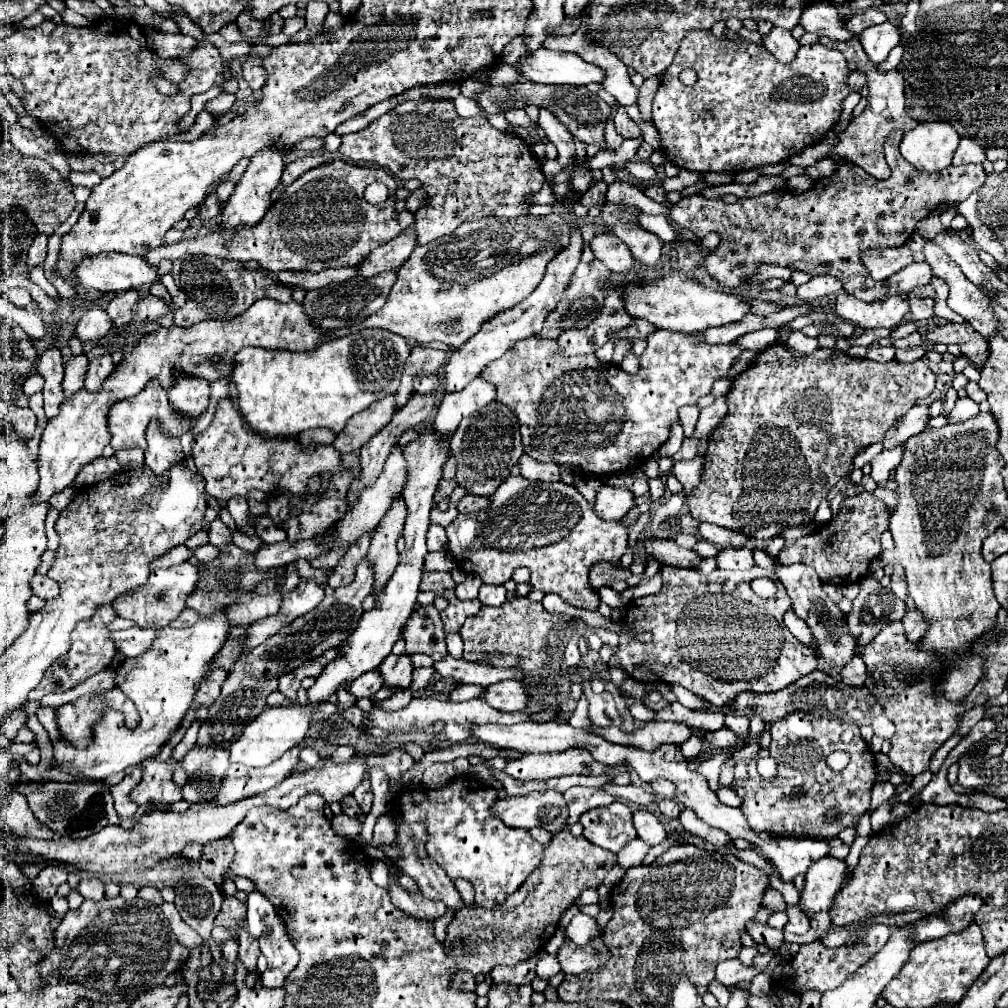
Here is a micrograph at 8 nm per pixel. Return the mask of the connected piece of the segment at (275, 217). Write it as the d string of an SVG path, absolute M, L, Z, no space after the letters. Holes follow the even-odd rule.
M332 160L316 166L292 182L280 198L268 208L256 226L238 226L232 234L206 234L204 238L184 240L154 248L144 256L150 264L162 259L172 262L187 254L208 254L224 260L248 262L256 260L264 270L278 274L282 270L322 272L328 268L358 266L374 248L402 234L396 204L398 180L382 168L360 168L344 160ZM372 182L384 182L390 196L384 204L372 206L364 198L364 190Z

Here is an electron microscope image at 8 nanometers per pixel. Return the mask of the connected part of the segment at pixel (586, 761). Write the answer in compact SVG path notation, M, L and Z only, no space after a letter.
M568 748L568 752L550 754L524 754L518 760L508 760L504 772L516 780L546 782L550 778L570 776L570 774L602 774L606 764L596 764L588 752L580 748Z

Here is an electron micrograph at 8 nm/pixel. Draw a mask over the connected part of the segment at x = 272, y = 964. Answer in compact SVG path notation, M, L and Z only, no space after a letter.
M252 892L246 902L248 902L248 932L252 932L252 936L256 936L260 940L260 952L268 960L266 972L260 974L262 988L282 988L286 982L286 976L296 968L300 954L294 948L294 944L290 942L290 938L286 936L286 926L280 920L280 916L276 916L276 910L272 908L272 904L266 896L262 896L260 892Z

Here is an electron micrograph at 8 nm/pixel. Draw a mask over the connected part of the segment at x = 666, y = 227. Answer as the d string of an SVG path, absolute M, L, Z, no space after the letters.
M644 214L644 216L640 216L640 224L646 230L654 232L656 236L660 236L660 240L664 240L664 242L670 242L670 240L676 240L678 238L672 232L672 226L670 226L670 222L666 220L664 214L660 214L660 216L648 216L648 214Z

